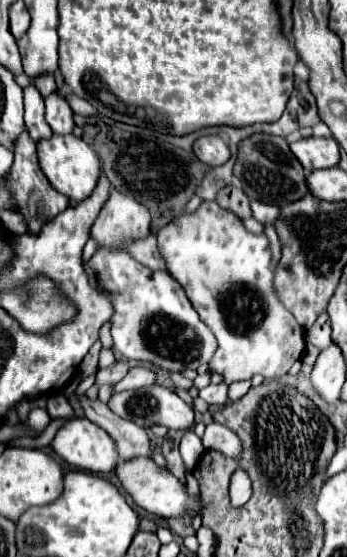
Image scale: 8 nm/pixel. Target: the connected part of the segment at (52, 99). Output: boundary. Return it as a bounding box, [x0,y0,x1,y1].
[46,90,74,134]

